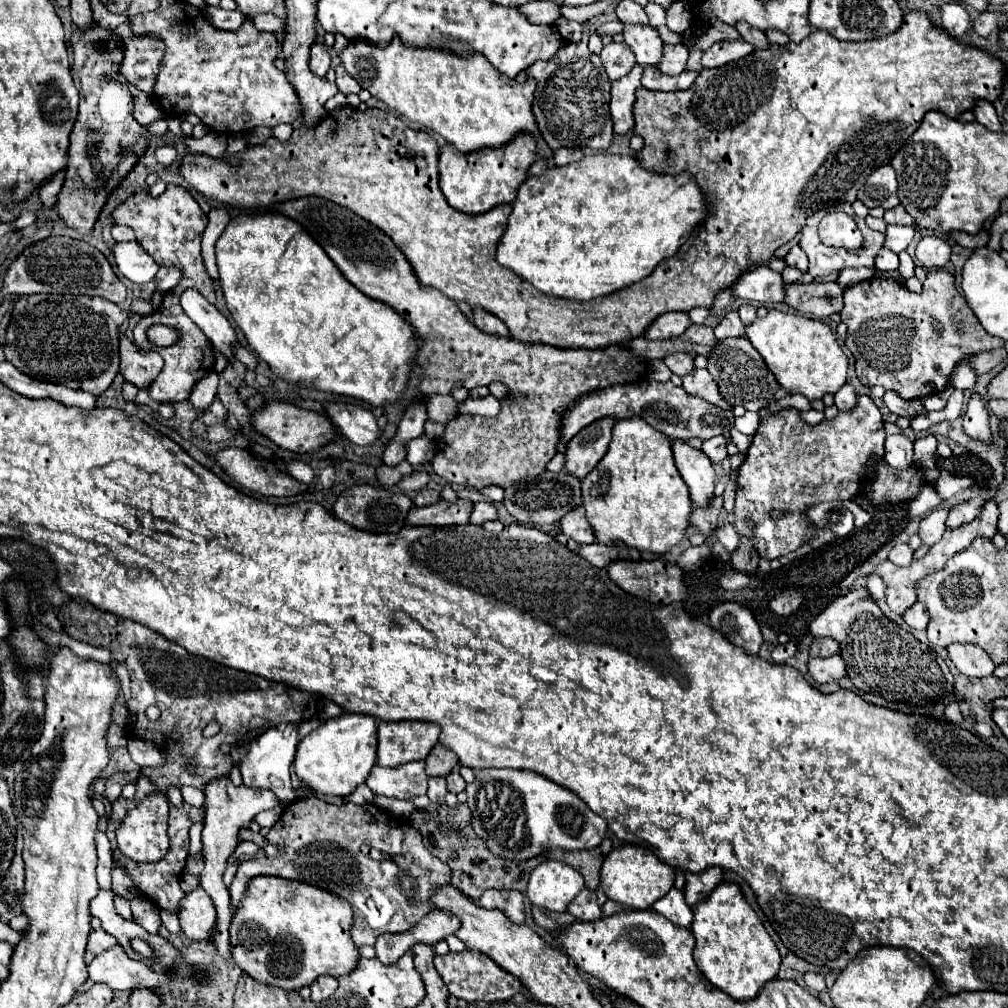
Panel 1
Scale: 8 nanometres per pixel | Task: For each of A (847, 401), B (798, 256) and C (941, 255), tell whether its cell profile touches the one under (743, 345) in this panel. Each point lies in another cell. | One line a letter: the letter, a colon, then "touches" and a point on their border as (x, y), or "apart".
A: apart
B: apart
C: apart

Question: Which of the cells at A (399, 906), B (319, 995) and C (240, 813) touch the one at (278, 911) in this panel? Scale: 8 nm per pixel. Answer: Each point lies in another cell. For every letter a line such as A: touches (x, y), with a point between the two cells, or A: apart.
A: touches (307, 883)
B: touches (323, 975)
C: touches (229, 937)

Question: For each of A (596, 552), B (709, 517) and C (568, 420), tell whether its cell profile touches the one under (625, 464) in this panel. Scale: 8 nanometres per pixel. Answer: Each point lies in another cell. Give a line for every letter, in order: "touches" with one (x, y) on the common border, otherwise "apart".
A: touches (621, 545)
B: touches (690, 517)
C: touches (649, 424)

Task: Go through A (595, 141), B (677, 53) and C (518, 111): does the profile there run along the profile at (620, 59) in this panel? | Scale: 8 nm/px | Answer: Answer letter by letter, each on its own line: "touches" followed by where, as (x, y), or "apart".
A: touches (604, 68)
B: apart
C: apart

